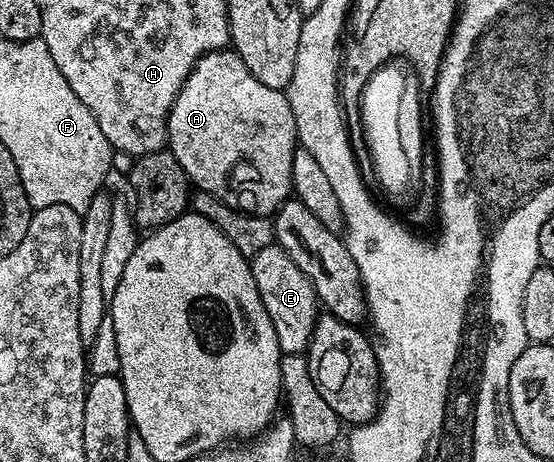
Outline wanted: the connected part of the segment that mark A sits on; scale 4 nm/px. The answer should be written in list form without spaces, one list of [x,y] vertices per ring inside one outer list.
[[[231,48],[210,52],[192,66],[168,117],[166,146],[196,190],[210,192],[236,210],[272,216],[292,194],[292,165],[298,139],[288,95],[282,90],[266,88],[266,84],[249,72]]]

